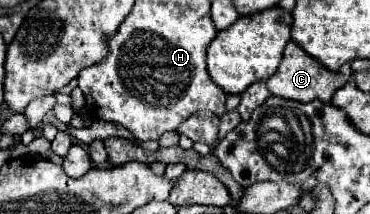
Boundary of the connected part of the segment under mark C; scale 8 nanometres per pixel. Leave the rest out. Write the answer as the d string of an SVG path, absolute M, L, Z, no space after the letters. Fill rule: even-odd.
M289 42L283 52L283 60L279 64L279 70L267 80L267 88L273 96L285 98L285 100L295 100L295 102L311 102L311 100L321 100L321 102L331 102L333 94L347 84L351 78L351 68L349 64L343 64L341 70L333 72L321 66L315 58L305 54L295 42Z

